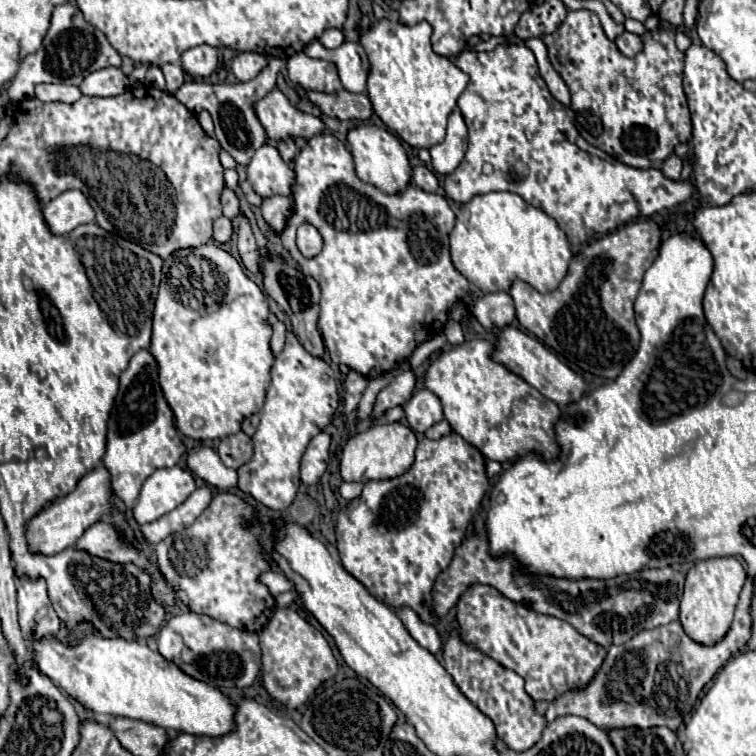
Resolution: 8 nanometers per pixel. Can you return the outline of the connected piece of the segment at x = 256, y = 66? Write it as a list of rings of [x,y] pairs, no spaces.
[[[240,52],[232,58],[232,72],[240,82],[256,78],[268,66],[268,58],[256,52]]]

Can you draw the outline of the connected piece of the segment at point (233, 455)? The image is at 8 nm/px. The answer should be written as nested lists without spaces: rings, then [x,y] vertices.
[[[244,432],[226,436],[220,440],[216,452],[228,468],[238,470],[240,466],[252,460],[252,438],[248,438]]]

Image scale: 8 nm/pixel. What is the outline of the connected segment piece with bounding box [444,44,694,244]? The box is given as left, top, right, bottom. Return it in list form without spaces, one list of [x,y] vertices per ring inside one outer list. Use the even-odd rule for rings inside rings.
[[[500,44],[492,52],[464,50],[454,62],[470,76],[468,88],[458,98],[458,108],[468,124],[468,150],[460,166],[446,176],[446,198],[466,204],[490,190],[516,192],[530,206],[554,218],[572,244],[582,244],[628,220],[648,218],[692,198],[694,184],[690,180],[670,180],[658,168],[630,168],[590,146],[576,128],[576,112],[550,94],[528,46]],[[484,162],[494,166],[490,176],[482,174]],[[518,162],[528,168],[526,176],[510,170]]]

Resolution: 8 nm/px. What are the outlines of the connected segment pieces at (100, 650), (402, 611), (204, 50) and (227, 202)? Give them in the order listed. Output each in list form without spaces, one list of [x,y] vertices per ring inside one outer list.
[[[48,636],[48,640],[42,640],[40,644],[32,644],[32,648],[36,652],[34,662],[40,668],[40,672],[44,672],[56,686],[60,686],[64,692],[74,696],[94,714],[142,720],[170,732],[184,732],[184,734],[208,736],[208,738],[230,734],[236,726],[234,724],[236,706],[226,694],[222,694],[218,688],[206,682],[200,682],[184,674],[174,662],[162,658],[158,652],[150,650],[146,644],[128,642],[120,638],[108,640],[102,636],[92,636],[92,638],[84,638],[78,646],[66,646],[60,640]]]
[[[402,606],[402,608],[396,608],[394,610],[396,616],[402,620],[402,624],[406,626],[406,630],[410,632],[410,636],[420,644],[424,646],[426,650],[430,650],[432,654],[440,652],[442,650],[442,640],[436,632],[436,628],[432,624],[426,624],[422,622],[422,618],[408,606]]]
[[[200,44],[182,54],[184,70],[194,78],[206,78],[218,70],[218,52],[208,44]]]
[[[224,188],[222,192],[222,214],[228,218],[228,220],[234,220],[234,216],[240,212],[240,204],[238,204],[238,198],[234,196],[234,192],[230,188]]]

